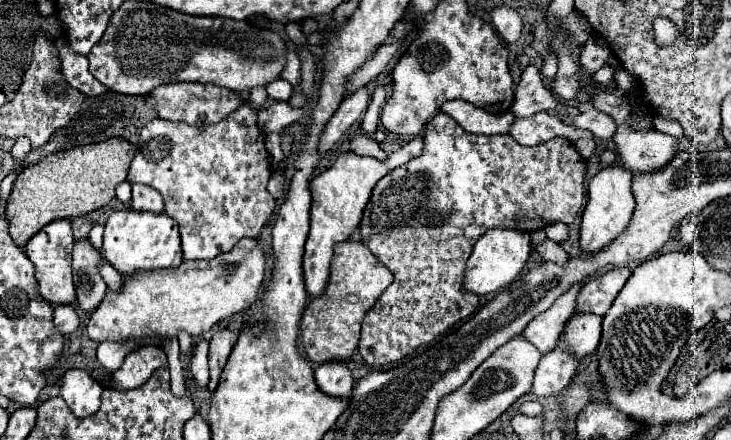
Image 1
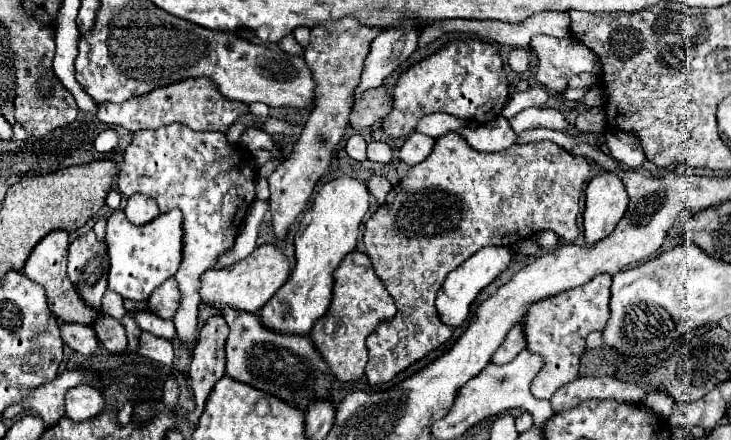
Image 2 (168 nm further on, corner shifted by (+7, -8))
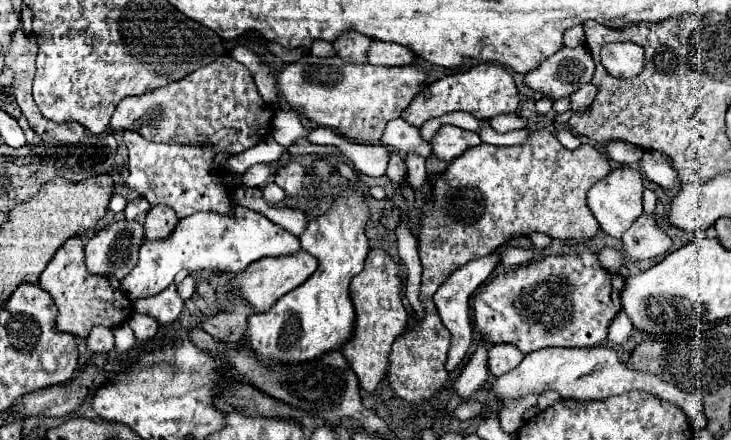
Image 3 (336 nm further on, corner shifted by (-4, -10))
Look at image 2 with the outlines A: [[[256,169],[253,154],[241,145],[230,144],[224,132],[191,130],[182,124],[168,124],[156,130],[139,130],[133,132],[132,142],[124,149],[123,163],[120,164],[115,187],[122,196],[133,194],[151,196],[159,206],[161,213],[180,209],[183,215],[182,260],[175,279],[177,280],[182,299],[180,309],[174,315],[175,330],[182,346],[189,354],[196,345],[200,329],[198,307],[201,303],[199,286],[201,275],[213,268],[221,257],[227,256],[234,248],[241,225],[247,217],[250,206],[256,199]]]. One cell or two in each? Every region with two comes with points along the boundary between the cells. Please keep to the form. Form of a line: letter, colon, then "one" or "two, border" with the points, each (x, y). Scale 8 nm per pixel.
A: one

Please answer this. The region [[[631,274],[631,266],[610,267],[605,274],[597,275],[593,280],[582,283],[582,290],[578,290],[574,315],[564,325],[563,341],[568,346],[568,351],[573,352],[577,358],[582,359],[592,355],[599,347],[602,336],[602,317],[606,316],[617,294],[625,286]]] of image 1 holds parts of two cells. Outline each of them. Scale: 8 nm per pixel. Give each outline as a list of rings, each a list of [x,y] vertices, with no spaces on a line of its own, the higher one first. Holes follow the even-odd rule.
[[[631,266],[610,267],[605,274],[582,283],[582,290],[578,290],[574,314],[591,313],[606,316],[630,274]]]
[[[591,313],[574,314],[564,325],[561,335],[568,351],[582,359],[599,347],[602,336],[602,317]]]

